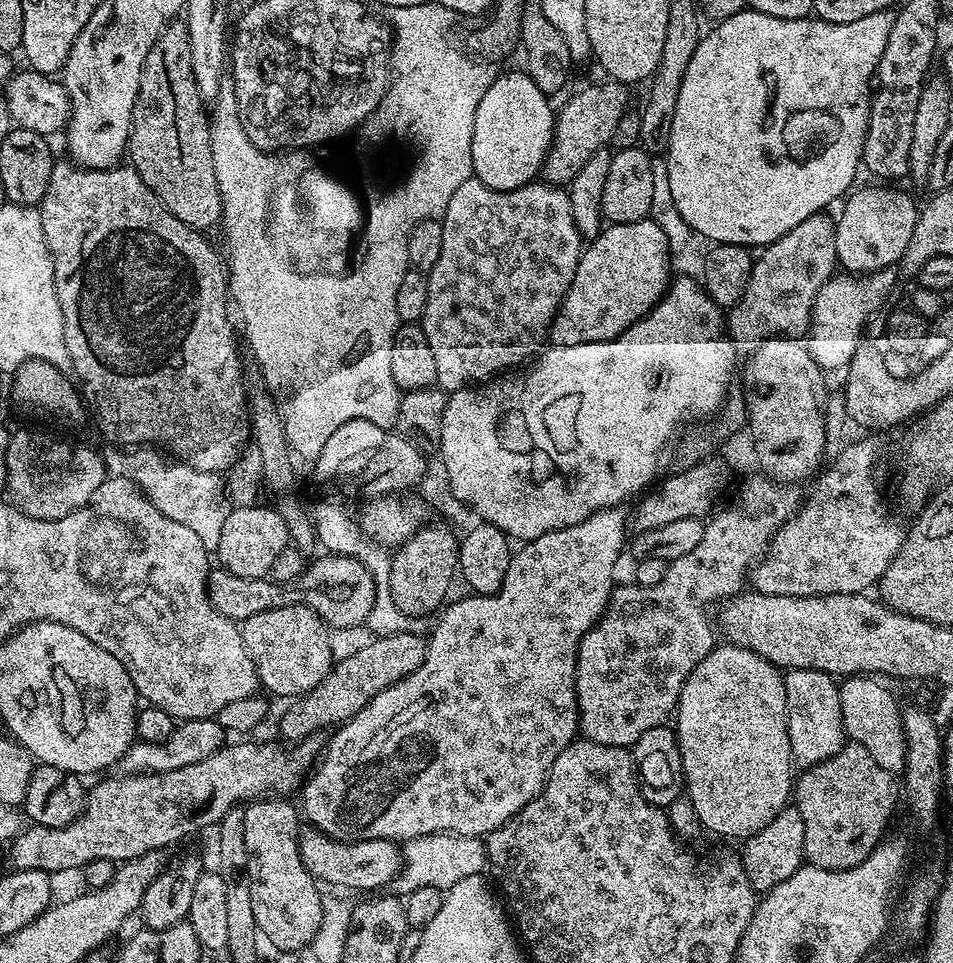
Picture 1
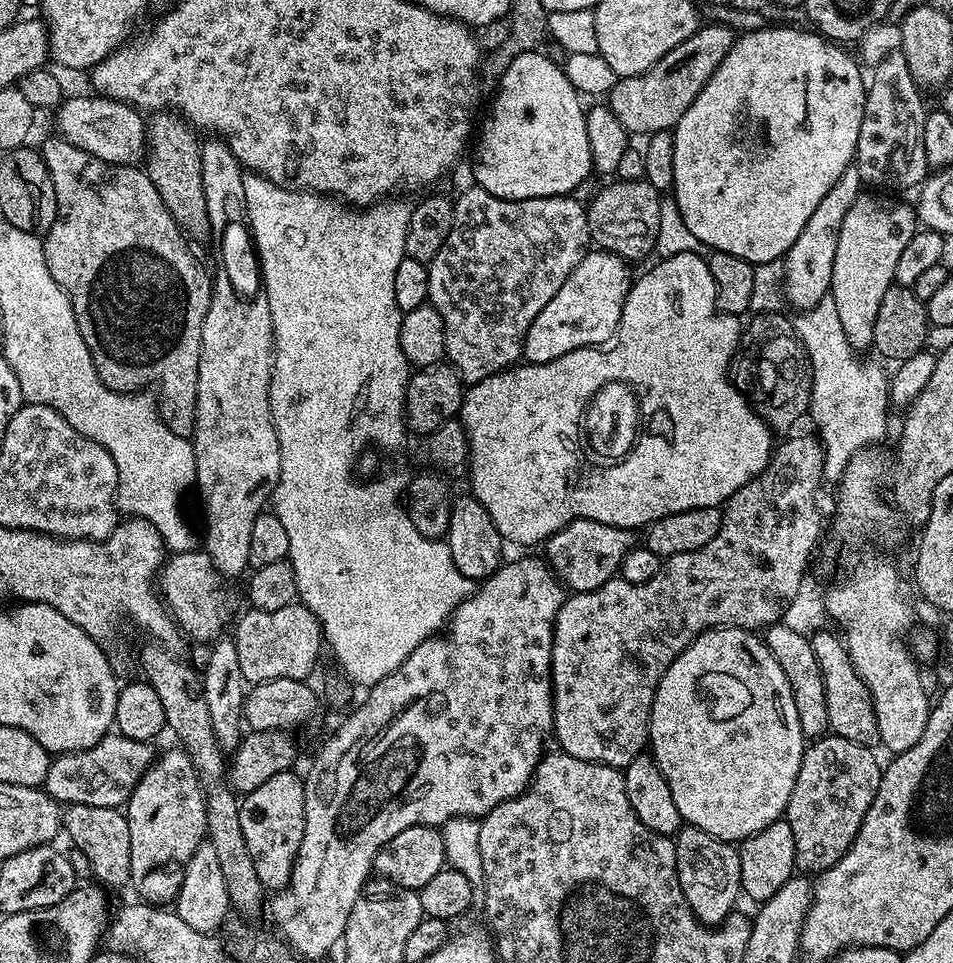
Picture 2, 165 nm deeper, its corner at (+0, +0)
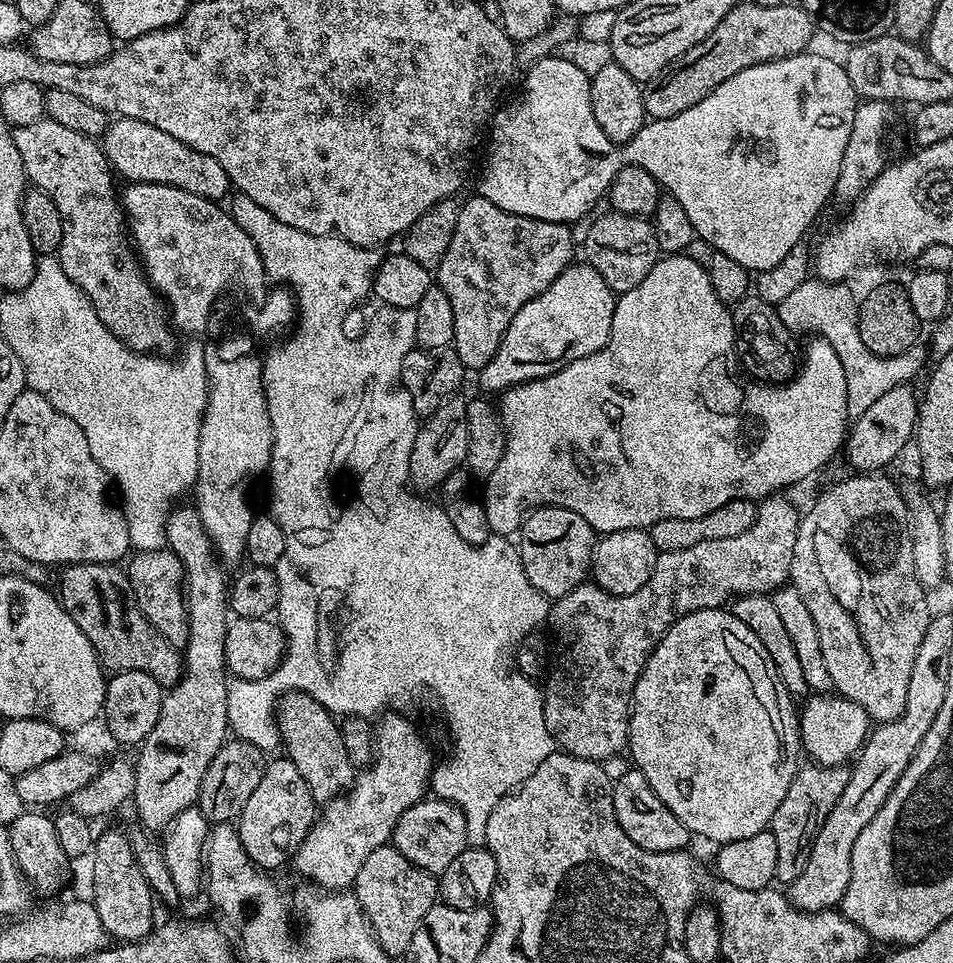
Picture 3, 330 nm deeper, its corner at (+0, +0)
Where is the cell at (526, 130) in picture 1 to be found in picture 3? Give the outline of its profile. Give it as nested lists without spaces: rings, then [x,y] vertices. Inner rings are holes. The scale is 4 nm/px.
[[[805,50],[781,60],[771,60],[762,62],[758,66],[750,66],[734,74],[734,78],[726,78],[722,86],[706,94],[702,102],[690,106],[690,110],[682,110],[682,114],[669,120],[649,119],[642,126],[642,130],[634,134],[634,138],[630,138],[622,145],[615,144],[610,138],[606,138],[606,134],[602,134],[602,126],[594,122],[594,110],[590,110],[590,78],[575,65],[571,58],[563,60],[563,55],[560,54],[542,58],[534,67],[523,73],[524,93],[520,96],[520,104],[508,104],[505,108],[503,105],[490,125],[490,139],[486,144],[488,161],[485,162],[484,169],[480,172],[479,195],[486,197],[490,202],[494,202],[494,206],[510,214],[571,225],[577,220],[585,219],[589,215],[587,212],[599,200],[605,199],[608,187],[614,182],[618,170],[622,170],[625,164],[642,166],[642,170],[650,170],[650,174],[654,174],[654,178],[667,195],[678,198],[678,203],[682,206],[682,210],[686,210],[697,237],[706,241],[715,251],[730,254],[730,258],[734,258],[734,262],[740,263],[741,266],[746,266],[749,273],[757,274],[770,270],[778,262],[782,262],[782,258],[789,254],[796,243],[807,237],[808,227],[819,218],[820,211],[828,204],[828,199],[830,201],[833,199],[838,182],[838,170],[842,170],[842,154],[846,154],[846,142],[850,139],[850,128],[854,126],[858,97],[847,70],[839,59],[831,60],[828,56],[819,56],[818,53],[812,51]]]

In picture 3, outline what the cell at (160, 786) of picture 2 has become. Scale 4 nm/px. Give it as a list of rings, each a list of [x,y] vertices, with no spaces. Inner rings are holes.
[[[177,507],[168,517],[166,529],[166,544],[180,559],[184,567],[184,582],[186,585],[186,603],[188,605],[188,646],[183,649],[184,675],[173,688],[164,693],[164,705],[158,714],[158,722],[154,722],[154,730],[139,745],[140,757],[135,757],[136,781],[131,803],[136,804],[136,816],[145,824],[143,827],[163,830],[171,820],[182,810],[193,807],[200,799],[200,787],[206,770],[210,770],[210,762],[214,762],[214,754],[226,743],[230,736],[228,727],[228,697],[229,670],[224,657],[226,634],[230,623],[230,609],[228,606],[229,581],[224,581],[225,565],[218,559],[213,547],[212,539],[200,521],[200,515],[195,507]]]

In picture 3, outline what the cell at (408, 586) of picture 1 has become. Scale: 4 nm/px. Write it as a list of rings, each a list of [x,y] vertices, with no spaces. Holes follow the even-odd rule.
[[[460,398],[448,400],[434,414],[430,414],[417,427],[414,438],[414,450],[410,454],[410,470],[408,471],[409,483],[417,493],[425,493],[426,490],[437,489],[442,486],[452,472],[457,471],[468,458],[468,441],[470,439],[470,424],[468,428],[468,408],[460,401]]]

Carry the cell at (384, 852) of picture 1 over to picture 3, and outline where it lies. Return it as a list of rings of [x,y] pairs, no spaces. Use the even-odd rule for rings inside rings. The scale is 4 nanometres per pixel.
[[[425,798],[414,806],[410,806],[410,810],[406,810],[406,814],[402,814],[402,818],[398,818],[390,843],[393,848],[398,850],[398,854],[402,854],[402,858],[414,862],[414,866],[433,874],[439,874],[446,870],[446,866],[450,866],[450,862],[454,862],[454,858],[458,858],[458,854],[462,854],[464,848],[469,847],[466,818],[459,806],[450,800]]]

